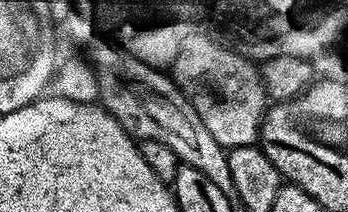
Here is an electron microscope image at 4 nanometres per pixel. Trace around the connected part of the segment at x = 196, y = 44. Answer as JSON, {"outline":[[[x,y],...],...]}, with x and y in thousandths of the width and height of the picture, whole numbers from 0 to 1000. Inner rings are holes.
{"outline":[[[552,165],[537,212],[520,236],[497,307],[497,373],[514,401],[517,429],[552,491],[578,580],[644,708],[667,698],[718,698],[747,656],[756,599],[756,552],[767,538],[773,458],[756,396],[747,325],[733,321],[730,278],[707,283],[684,222],[661,226],[606,170]]]}

